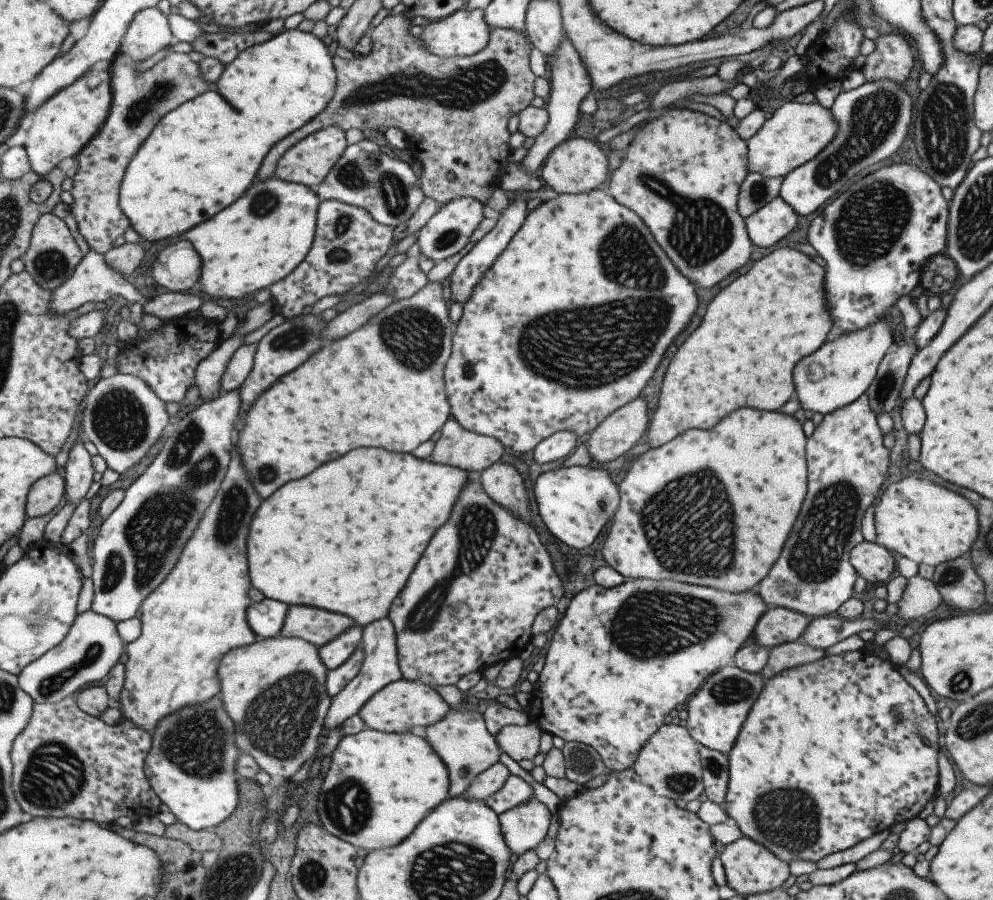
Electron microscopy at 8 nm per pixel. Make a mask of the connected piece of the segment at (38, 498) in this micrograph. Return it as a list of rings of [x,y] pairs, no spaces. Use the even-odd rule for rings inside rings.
[[[51,473],[40,478],[30,490],[26,513],[28,518],[51,515],[64,504],[66,498],[66,479],[61,474]]]

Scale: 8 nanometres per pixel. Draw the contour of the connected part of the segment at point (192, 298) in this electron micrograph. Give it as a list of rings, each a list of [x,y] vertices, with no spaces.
[[[169,291],[150,299],[150,302],[143,306],[143,312],[157,315],[164,321],[197,313],[204,303],[201,300],[201,296],[197,296],[197,294],[178,293],[175,291]]]

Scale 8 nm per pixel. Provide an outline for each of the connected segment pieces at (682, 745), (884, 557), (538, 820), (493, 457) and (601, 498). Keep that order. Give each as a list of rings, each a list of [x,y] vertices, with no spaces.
[[[672,723],[661,725],[639,749],[631,767],[636,772],[637,778],[650,786],[656,795],[672,801],[687,802],[696,799],[703,790],[699,747],[685,727]]]
[[[864,540],[851,548],[850,563],[869,584],[883,584],[895,568],[893,557],[885,548]]]
[[[534,796],[498,814],[498,823],[511,854],[523,854],[546,835],[551,815]]]
[[[451,417],[443,425],[427,459],[465,472],[481,472],[492,464],[499,463],[503,452],[506,450],[496,438],[465,430]]]
[[[599,465],[570,466],[541,473],[533,484],[539,518],[551,536],[571,548],[589,546],[618,509],[618,488]]]

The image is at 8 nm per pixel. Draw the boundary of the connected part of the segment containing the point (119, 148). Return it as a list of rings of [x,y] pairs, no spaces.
[[[175,52],[165,56],[155,66],[137,75],[135,62],[125,55],[119,55],[110,66],[114,104],[99,134],[77,156],[80,167],[73,177],[71,194],[74,202],[70,205],[80,235],[90,249],[104,255],[131,226],[119,206],[119,190],[123,174],[139,146],[166,114],[192,98],[216,89],[215,85],[204,80],[199,63],[193,62],[187,53]]]

